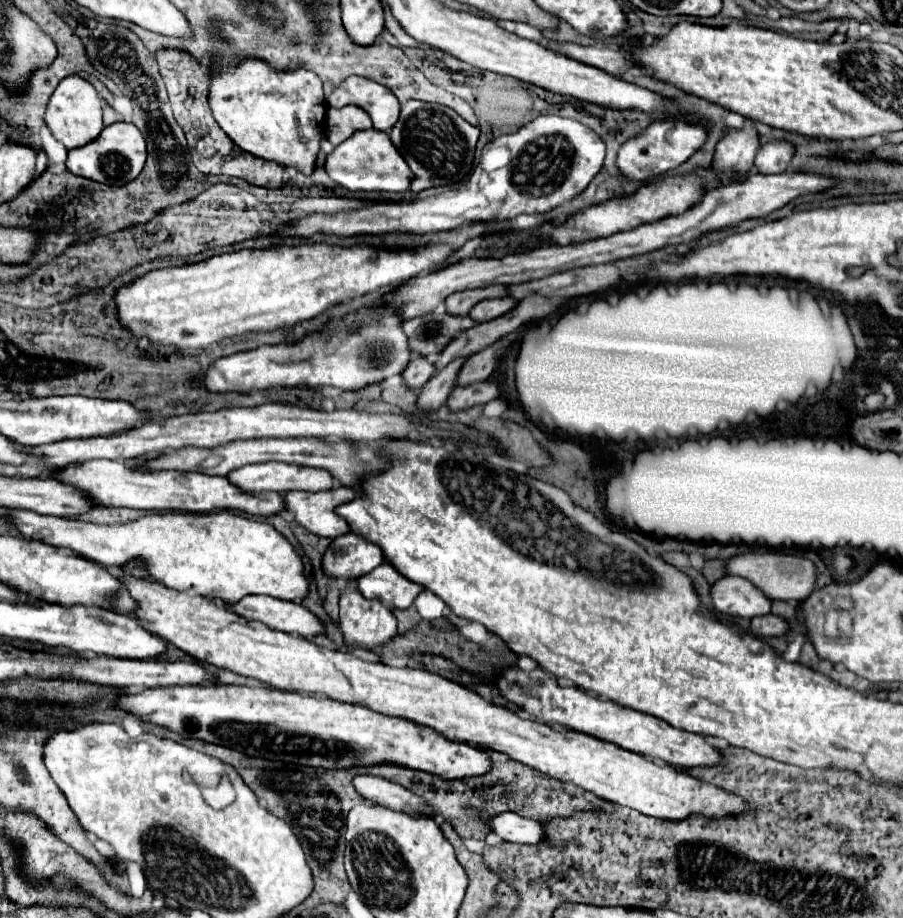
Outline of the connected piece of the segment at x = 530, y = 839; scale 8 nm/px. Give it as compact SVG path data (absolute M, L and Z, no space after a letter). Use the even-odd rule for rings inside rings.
M504 812L504 814L490 816L484 820L484 824L494 834L498 834L502 840L508 840L508 842L534 844L534 842L542 842L544 838L544 832L536 820L524 818L516 812Z

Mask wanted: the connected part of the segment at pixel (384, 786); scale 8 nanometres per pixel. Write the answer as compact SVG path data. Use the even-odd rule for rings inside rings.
M362 774L352 778L352 786L360 796L370 802L382 802L384 806L390 806L394 810L406 810L410 814L434 814L434 810L420 796L386 778Z

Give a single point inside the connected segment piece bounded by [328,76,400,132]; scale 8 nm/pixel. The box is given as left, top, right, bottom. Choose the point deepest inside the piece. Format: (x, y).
(382, 106)

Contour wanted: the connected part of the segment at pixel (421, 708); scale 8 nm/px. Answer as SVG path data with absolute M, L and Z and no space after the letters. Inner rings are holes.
M124 570L120 576L126 578L126 586L130 586L130 594L134 594L134 598L138 598L138 602L142 602L140 622L142 620L152 622L152 632L156 636L162 636L166 642L172 642L176 648L180 648L182 652L194 656L196 660L200 660L204 664L212 664L216 668L226 668L226 670L232 670L240 676L258 678L260 682L270 684L274 688L282 688L282 690L290 688L296 692L320 692L332 700L338 700L338 702L364 706L364 708L370 708L370 710L386 714L386 716L406 718L418 726L432 728L432 730L448 736L450 740L460 740L460 742L466 742L474 748L490 748L496 752L504 752L512 760L518 760L522 764L538 768L542 774L548 774L556 780L570 780L598 798L604 798L604 800L610 800L610 802L616 802L622 806L630 806L630 808L634 808L642 814L648 814L648 816L658 816L664 820L684 820L694 812L704 814L704 816L728 816L728 814L740 814L748 808L746 802L742 802L742 798L738 798L736 794L728 794L722 788L694 780L692 776L688 776L688 774L684 774L668 764L646 760L640 754L634 754L630 750L616 746L616 744L598 740L598 738L582 734L582 732L574 732L568 728L554 728L554 726L550 728L544 722L520 718L514 710L510 710L502 704L488 702L488 700L480 698L478 692L468 690L466 686L462 686L454 680L448 680L444 676L428 672L426 668L392 668L392 666L386 666L382 662L366 662L350 652L322 648L322 646L308 642L306 638L302 638L298 634L286 634L286 632L262 626L262 622L246 620L246 618L234 614L230 608L216 604L212 600L206 600L204 596L196 594L194 590L176 592L164 584L158 584L150 578L144 578L142 574L124 572Z

